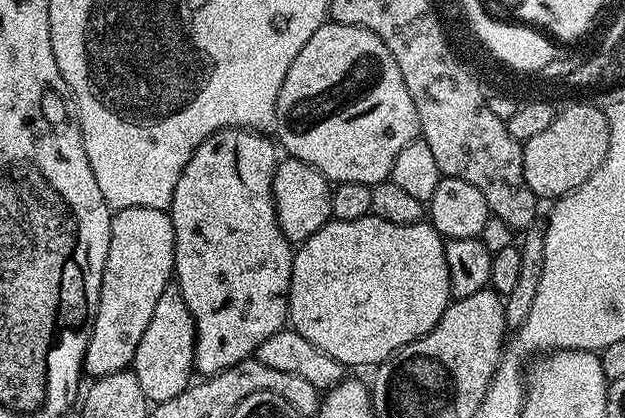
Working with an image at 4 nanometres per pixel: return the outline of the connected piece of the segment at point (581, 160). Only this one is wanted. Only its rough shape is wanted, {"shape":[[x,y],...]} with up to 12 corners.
{"shape":[[581,102],[523,144],[538,199],[569,194],[607,156],[609,121]]}

